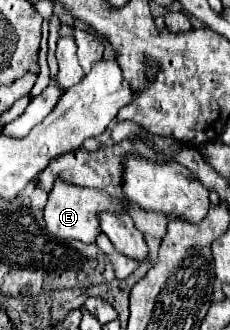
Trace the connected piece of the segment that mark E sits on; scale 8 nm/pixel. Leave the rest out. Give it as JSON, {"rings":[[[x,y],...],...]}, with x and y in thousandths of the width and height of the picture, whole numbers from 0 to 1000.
{"rings":[[[239,552],[230,576],[213,582],[213,606],[196,618],[196,679],[204,703],[222,703],[248,721],[274,727],[343,727],[361,739],[404,739],[422,715],[439,709],[430,685],[430,648],[439,642],[535,642],[543,606],[535,600],[491,600],[457,576],[413,576],[413,570],[352,570],[326,558],[274,558]]]}

